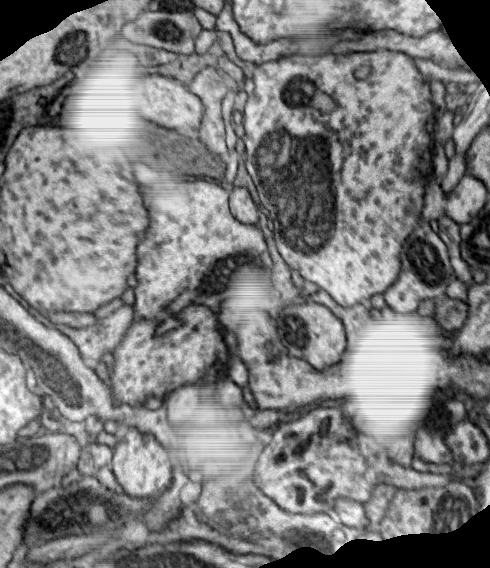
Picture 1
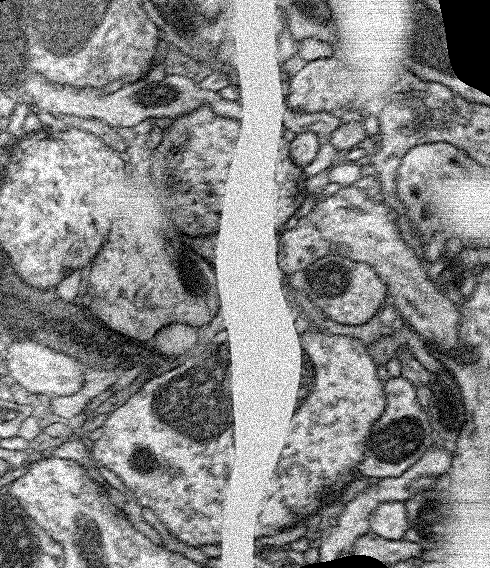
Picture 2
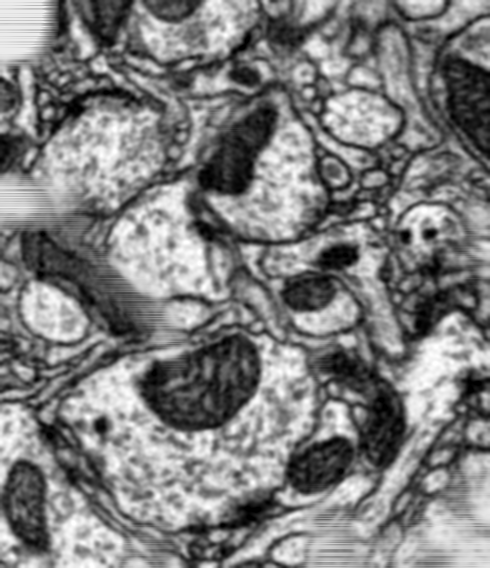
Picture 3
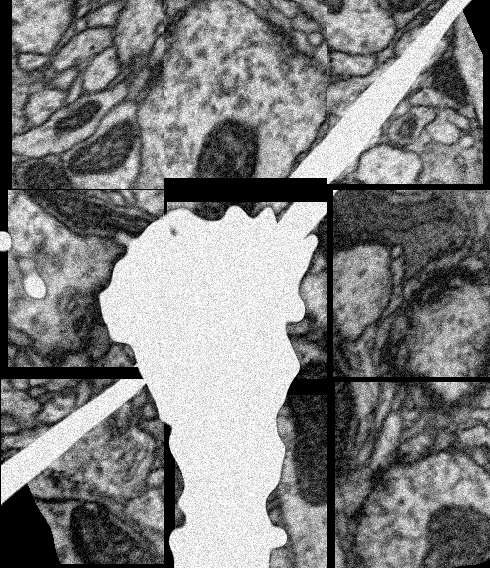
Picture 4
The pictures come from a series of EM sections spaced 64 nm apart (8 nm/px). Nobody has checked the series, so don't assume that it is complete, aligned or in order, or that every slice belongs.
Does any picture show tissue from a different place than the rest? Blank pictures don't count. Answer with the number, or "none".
none

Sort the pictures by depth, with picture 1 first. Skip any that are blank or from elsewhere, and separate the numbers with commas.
1, 2, 3, 4

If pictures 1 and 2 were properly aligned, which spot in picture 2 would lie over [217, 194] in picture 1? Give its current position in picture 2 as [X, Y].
[133, 331]

